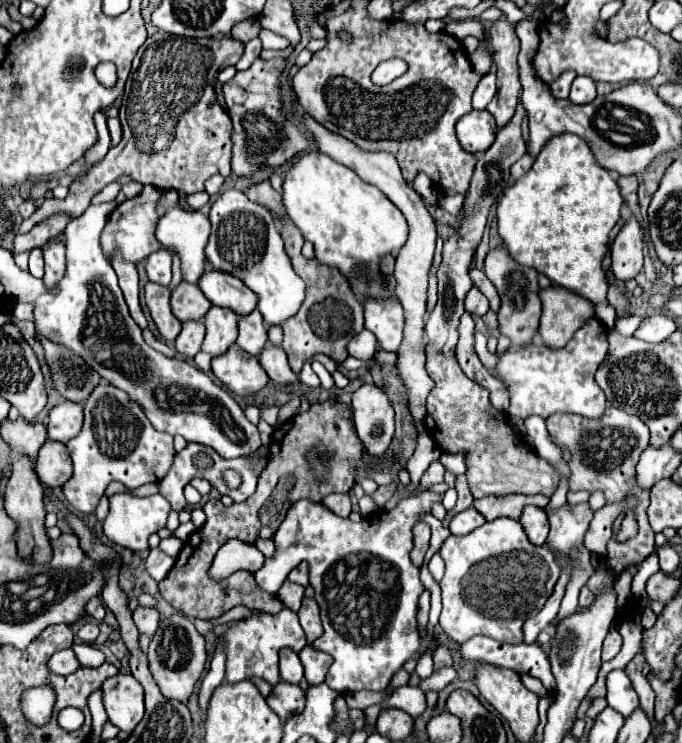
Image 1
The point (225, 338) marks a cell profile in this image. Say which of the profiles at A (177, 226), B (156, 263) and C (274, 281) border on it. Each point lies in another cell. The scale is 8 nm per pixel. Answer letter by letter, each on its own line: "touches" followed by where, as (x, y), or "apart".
A: apart
B: apart
C: apart

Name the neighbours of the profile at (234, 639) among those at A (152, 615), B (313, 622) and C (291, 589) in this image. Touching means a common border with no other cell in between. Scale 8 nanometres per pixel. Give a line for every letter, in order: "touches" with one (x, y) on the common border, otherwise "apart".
A: apart
B: touches (301, 627)
C: touches (290, 609)

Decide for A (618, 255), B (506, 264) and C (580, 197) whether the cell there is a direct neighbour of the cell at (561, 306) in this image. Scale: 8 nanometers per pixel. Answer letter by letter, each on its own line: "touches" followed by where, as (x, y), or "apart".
A: apart
B: touches (540, 309)
C: touches (579, 295)

